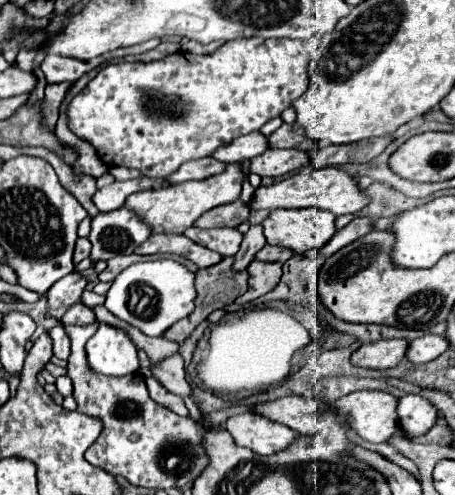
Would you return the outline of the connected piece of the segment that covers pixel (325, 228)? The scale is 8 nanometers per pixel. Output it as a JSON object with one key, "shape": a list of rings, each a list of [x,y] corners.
{"shape":[[[274,209],[262,221],[264,237],[270,245],[280,245],[296,253],[322,249],[332,235],[336,215],[320,209]]]}

